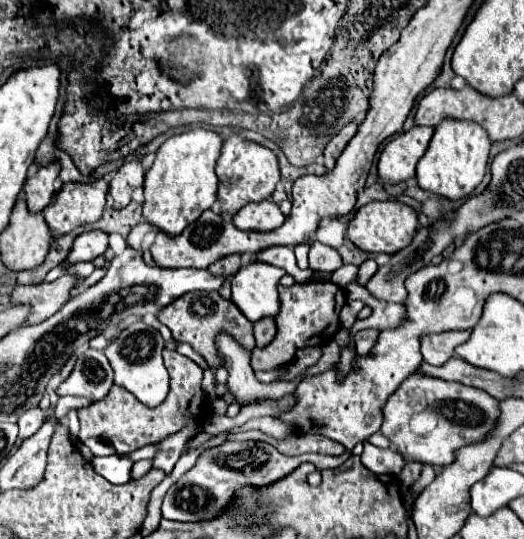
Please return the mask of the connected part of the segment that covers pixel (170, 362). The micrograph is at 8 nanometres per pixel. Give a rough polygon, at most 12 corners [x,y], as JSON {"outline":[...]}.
{"outline":[[165,350],[171,390],[159,406],[115,384],[79,410],[79,440],[123,456],[203,418],[203,368]]}

